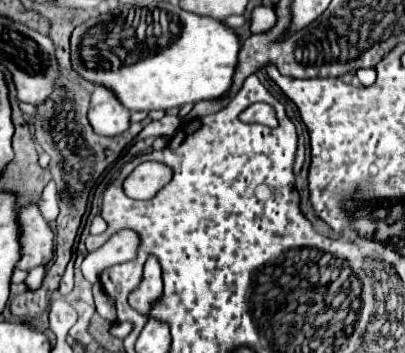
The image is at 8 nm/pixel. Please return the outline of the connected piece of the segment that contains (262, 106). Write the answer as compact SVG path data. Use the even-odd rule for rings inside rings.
M254 103L250 105L242 115L240 119L244 123L259 123L270 128L278 126L278 120L275 114L275 110L266 103Z

